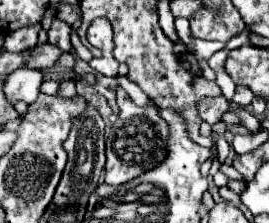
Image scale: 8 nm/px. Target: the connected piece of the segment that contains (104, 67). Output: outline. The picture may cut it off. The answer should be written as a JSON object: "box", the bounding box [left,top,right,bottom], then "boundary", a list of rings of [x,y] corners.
{"box":[94,52,118,76],"boundary":[[[112,52],[104,54],[102,58],[94,58],[94,70],[100,74],[112,74],[114,76],[118,72],[118,62],[114,60]]]}

